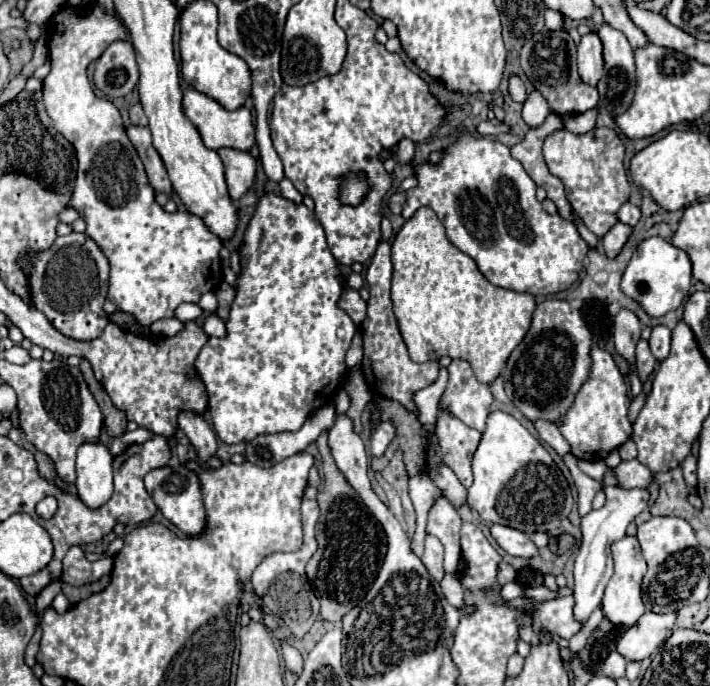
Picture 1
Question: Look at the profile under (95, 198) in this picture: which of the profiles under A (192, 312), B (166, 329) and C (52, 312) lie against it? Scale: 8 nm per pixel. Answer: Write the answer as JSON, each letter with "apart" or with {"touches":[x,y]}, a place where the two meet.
{"A":{"touches":[181,303]},"B":{"touches":[160,319]},"C":{"touches":[106,259]}}

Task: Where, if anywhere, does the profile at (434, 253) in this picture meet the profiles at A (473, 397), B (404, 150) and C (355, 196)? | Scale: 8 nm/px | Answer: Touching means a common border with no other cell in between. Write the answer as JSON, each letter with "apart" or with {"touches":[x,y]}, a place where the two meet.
{"A":{"touches":[472,370]},"B":"apart","C":"apart"}

